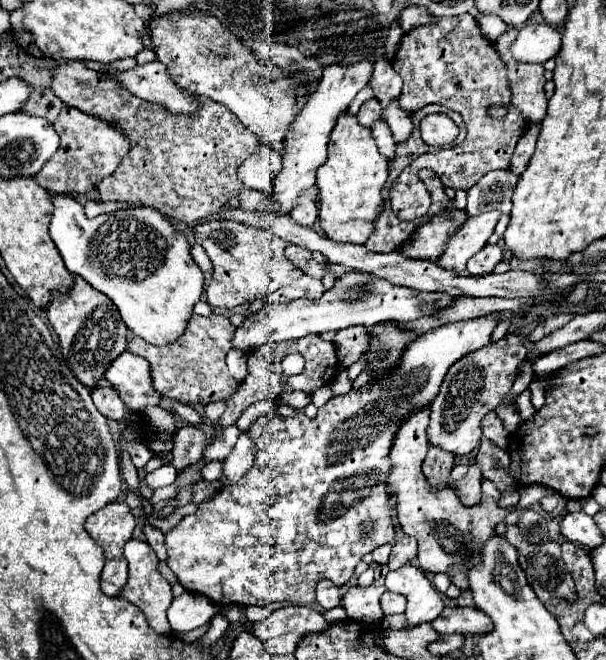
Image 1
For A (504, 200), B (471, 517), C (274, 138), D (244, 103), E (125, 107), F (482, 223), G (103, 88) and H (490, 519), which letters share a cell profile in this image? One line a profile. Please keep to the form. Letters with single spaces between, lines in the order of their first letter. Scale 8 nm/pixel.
A
B H
C D
E G
F

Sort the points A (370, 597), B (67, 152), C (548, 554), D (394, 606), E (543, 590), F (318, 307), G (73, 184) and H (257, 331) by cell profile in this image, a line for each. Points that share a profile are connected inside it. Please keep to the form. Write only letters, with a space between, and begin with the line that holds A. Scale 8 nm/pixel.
A
B G
C E
D
F H

